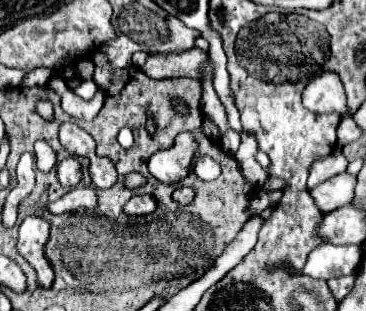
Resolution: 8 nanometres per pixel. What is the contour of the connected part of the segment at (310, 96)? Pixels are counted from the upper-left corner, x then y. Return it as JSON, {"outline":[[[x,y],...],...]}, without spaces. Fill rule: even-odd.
{"outline":[[[330,71],[319,73],[308,82],[302,102],[310,112],[336,112],[342,118],[350,116],[340,76]]]}

